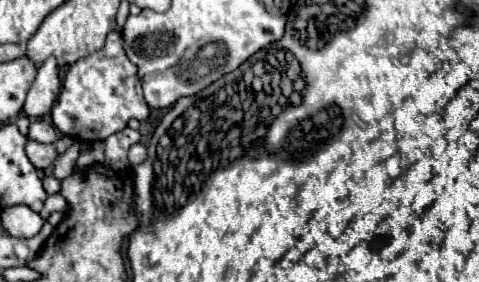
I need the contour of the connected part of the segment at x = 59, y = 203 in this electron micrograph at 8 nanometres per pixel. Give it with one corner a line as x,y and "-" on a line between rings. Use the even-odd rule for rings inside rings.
54,194
54,196
48,196
48,200
46,200
46,204
44,204
44,208
42,208
42,216
44,218
48,218
48,214
50,212
66,212
68,210
68,200
62,196
62,194

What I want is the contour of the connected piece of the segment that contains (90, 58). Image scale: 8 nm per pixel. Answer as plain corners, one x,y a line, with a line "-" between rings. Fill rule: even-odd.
112,30
104,48
80,58
68,68
62,92
52,108
52,122
64,136
84,142
98,142
124,130
130,118
146,120
150,112
152,108
144,102
138,70
124,54
122,32

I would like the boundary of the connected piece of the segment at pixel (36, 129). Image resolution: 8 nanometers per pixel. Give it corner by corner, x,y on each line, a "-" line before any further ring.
34,118
32,124
30,124
30,132
28,132
28,138
30,140
36,140
36,142
42,142
42,144
50,144
54,142
58,136
56,136
56,130
50,122
42,120
42,118

